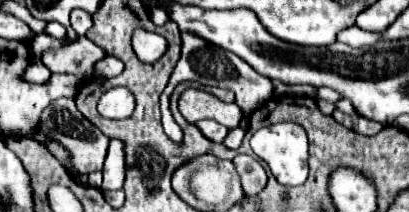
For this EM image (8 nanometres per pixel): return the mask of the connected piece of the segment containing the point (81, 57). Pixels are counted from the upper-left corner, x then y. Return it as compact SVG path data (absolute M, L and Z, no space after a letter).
M82 36L78 42L72 42L68 46L44 50L40 56L42 64L46 64L50 72L74 74L80 80L92 78L94 64L98 58L102 58L102 50L94 46L86 36Z

